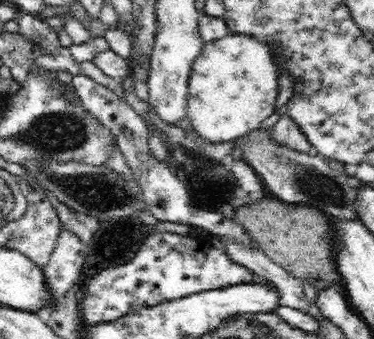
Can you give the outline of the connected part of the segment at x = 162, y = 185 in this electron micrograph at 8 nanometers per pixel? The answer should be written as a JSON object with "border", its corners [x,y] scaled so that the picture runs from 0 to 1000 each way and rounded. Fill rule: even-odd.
{"border":[[[217,218],[195,227],[195,260],[214,286],[222,319],[238,327],[275,372],[286,372],[299,386],[302,407],[310,410],[310,431],[329,451],[340,487],[356,504],[358,528],[380,555],[388,608],[420,649],[495,658],[516,670],[543,673],[548,687],[561,687],[561,699],[607,696],[626,714],[644,714],[660,729],[690,729],[676,717],[676,705],[650,667],[623,643],[604,643],[591,625],[548,625],[511,611],[497,540],[484,525],[465,522],[465,507],[457,507],[441,478],[425,478],[401,457],[396,434],[401,375],[393,357],[382,354],[377,339],[342,310],[337,295],[324,295],[321,283],[294,260],[273,254]]]}

